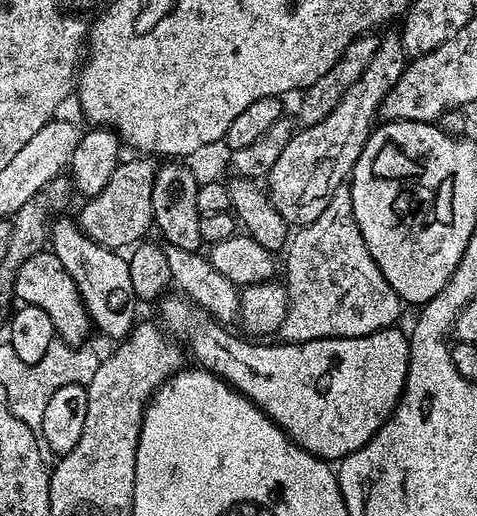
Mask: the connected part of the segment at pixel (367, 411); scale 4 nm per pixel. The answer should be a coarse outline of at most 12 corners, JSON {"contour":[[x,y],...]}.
{"contour":[[181,294],[191,354],[340,462],[402,399],[401,327],[251,342]]}

